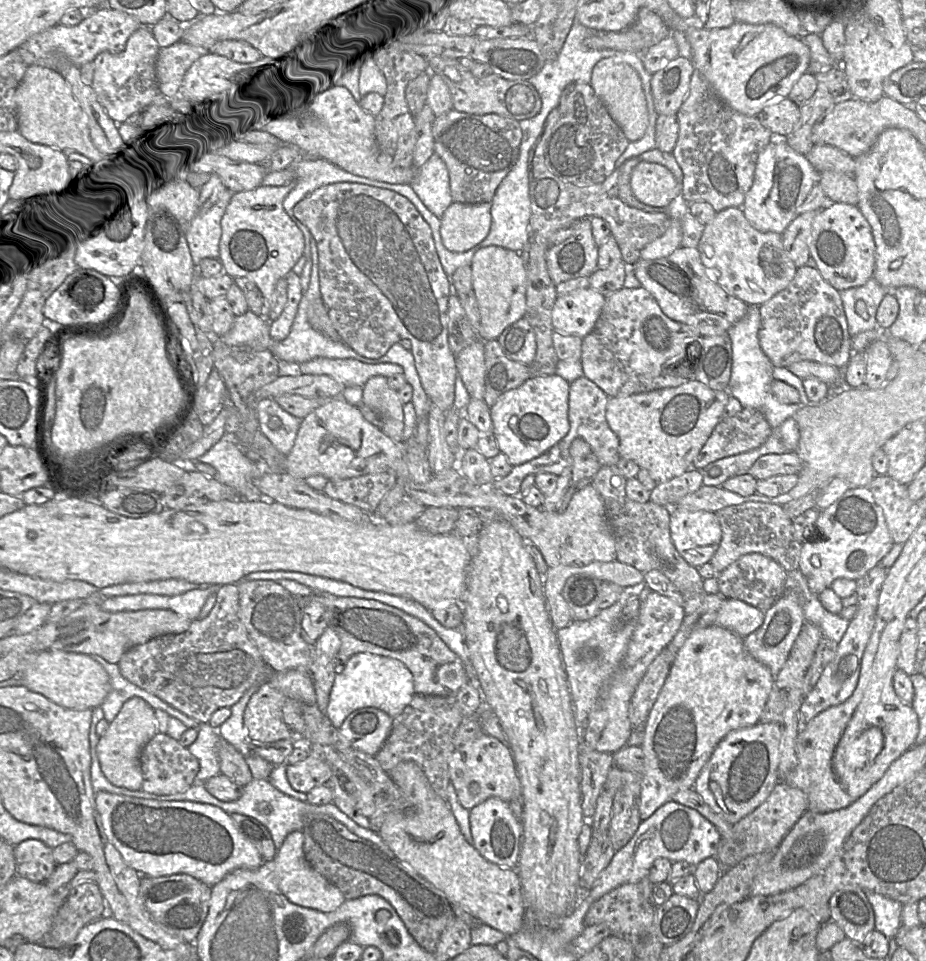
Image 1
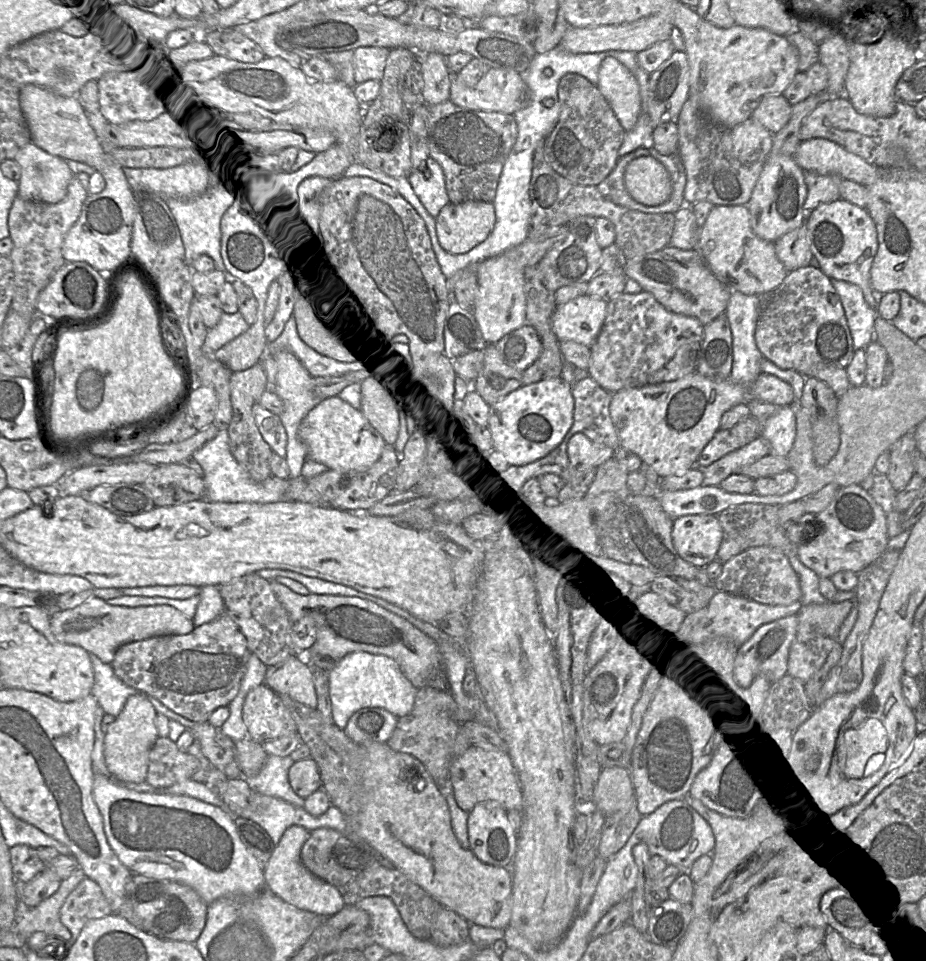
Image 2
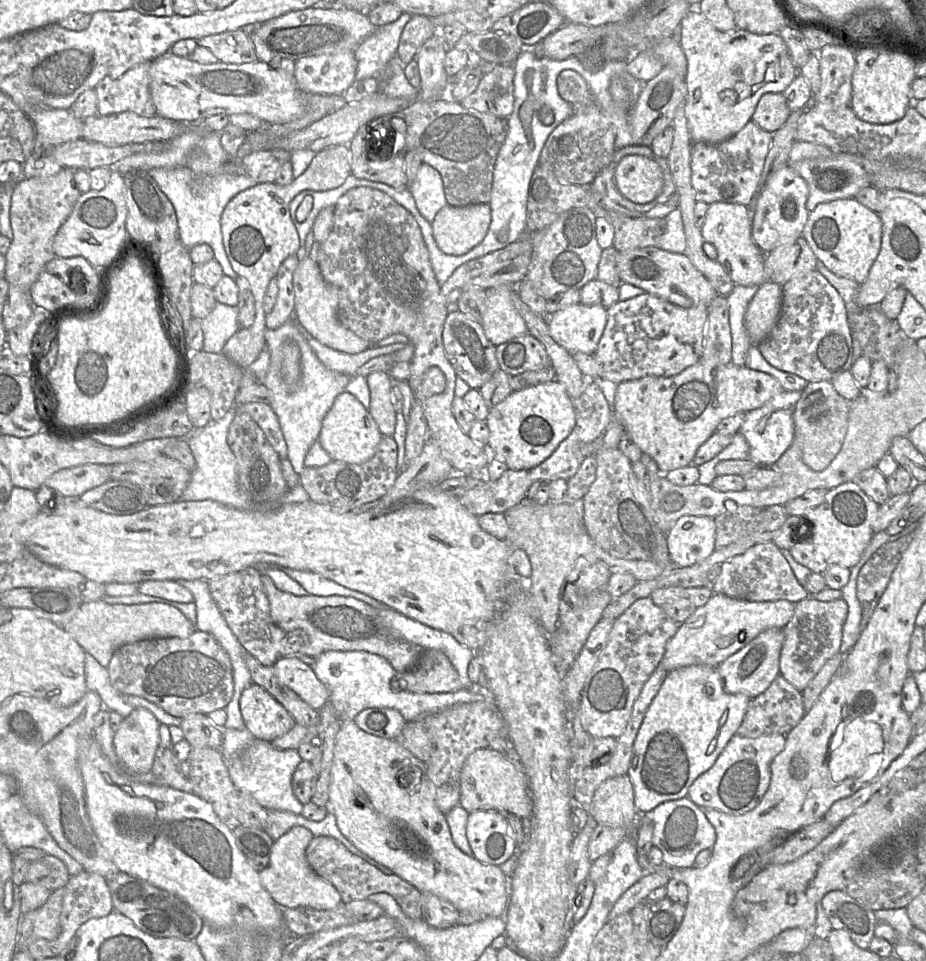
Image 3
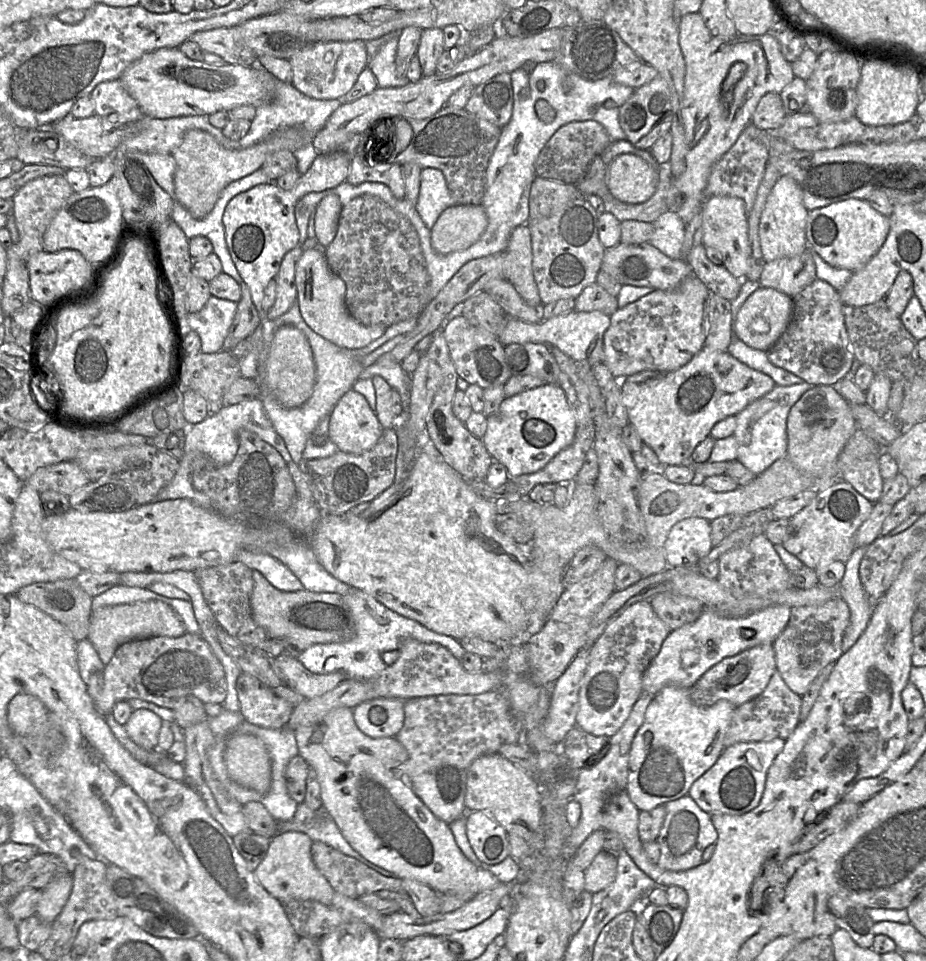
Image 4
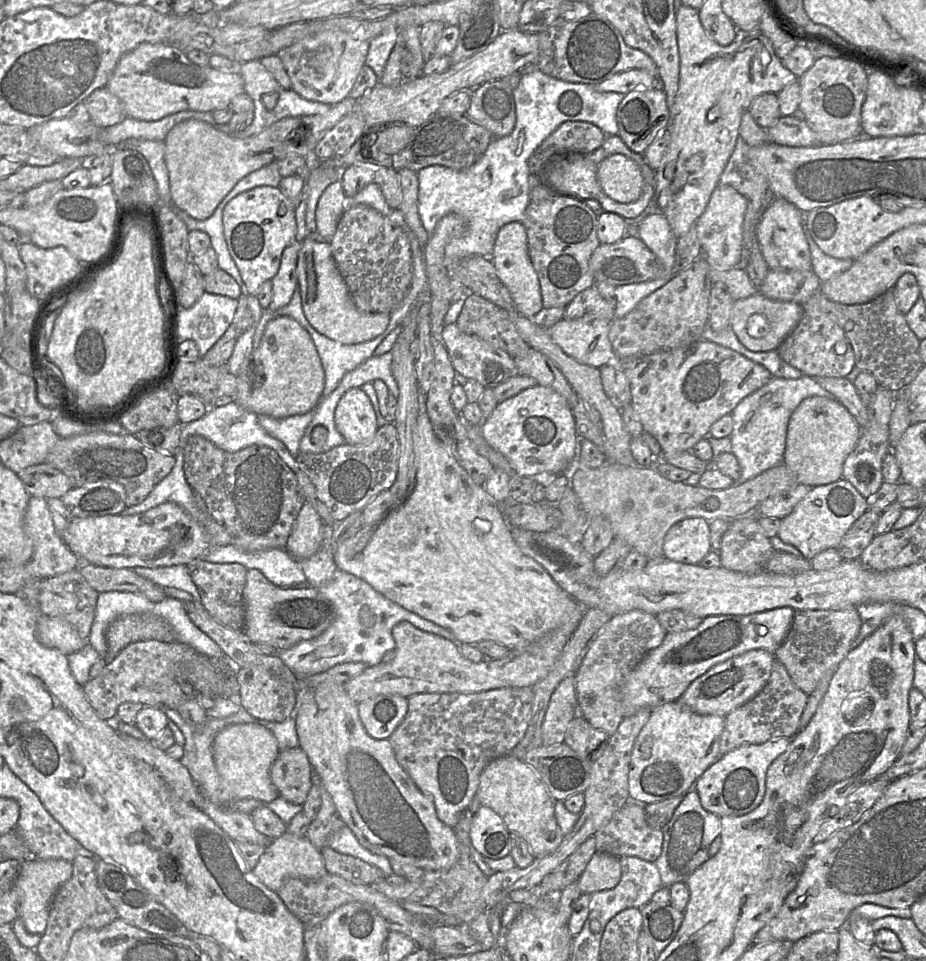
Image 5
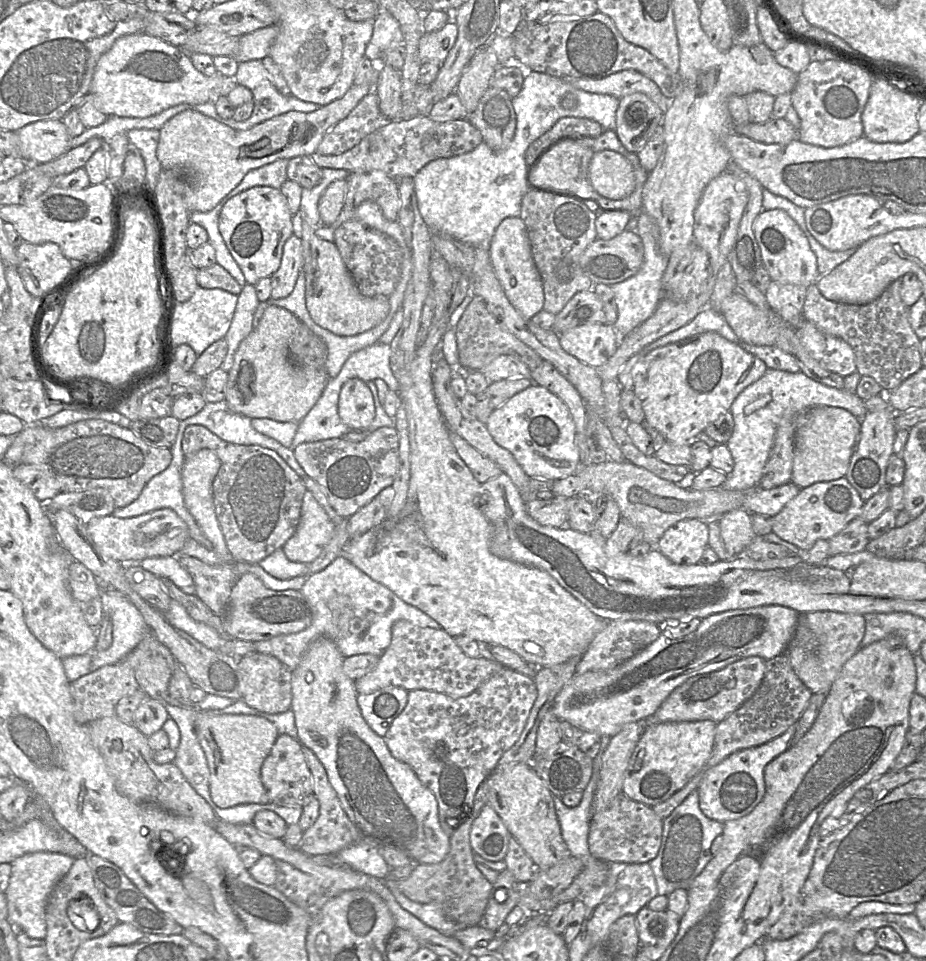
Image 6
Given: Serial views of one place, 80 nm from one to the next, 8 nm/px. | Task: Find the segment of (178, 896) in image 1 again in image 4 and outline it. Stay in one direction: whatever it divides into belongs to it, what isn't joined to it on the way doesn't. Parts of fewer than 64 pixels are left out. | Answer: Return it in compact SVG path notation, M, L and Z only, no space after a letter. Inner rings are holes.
M107 863L106 882L115 901L118 916L128 918L148 934L168 939L198 939L200 937L199 932L187 917L139 878Z

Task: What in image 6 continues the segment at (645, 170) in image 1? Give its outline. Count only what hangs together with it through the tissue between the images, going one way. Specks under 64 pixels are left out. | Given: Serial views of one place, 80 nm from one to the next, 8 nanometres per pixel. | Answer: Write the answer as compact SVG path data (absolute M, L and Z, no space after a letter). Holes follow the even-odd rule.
M612 150L594 152L588 168L591 188L609 199L624 199L635 190L629 161Z

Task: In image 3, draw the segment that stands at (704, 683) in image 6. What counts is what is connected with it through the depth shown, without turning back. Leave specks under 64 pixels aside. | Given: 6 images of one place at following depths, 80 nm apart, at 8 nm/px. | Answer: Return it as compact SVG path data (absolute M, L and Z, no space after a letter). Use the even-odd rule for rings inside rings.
M770 628L761 632L744 648L717 666L723 691L728 694L745 694L753 699L762 694L780 674L780 652L784 642L783 628Z

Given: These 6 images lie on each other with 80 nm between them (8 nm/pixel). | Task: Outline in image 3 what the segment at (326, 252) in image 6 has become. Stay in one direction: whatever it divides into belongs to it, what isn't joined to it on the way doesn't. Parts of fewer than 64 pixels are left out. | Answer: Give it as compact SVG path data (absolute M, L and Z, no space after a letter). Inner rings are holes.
M309 256L299 260L293 275L293 286L297 323L321 344L349 354L360 353L371 346L367 340L360 338L338 321L338 289L324 280L317 261Z

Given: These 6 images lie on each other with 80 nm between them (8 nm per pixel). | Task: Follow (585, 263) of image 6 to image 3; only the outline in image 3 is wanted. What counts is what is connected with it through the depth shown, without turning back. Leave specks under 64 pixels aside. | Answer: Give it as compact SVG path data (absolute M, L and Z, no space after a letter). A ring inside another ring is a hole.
M644 247L620 252L617 259L622 282L633 284L645 292L682 308L698 305L708 307L717 296L710 282L694 267L683 253L673 253L658 247Z

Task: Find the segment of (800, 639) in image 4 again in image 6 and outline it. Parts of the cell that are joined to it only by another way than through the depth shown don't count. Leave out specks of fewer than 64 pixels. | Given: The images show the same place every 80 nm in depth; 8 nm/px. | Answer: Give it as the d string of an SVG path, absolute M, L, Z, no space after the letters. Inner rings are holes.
M836 611L798 614L795 633L786 652L799 679L812 692L827 695L844 664L861 648L866 622L863 615Z

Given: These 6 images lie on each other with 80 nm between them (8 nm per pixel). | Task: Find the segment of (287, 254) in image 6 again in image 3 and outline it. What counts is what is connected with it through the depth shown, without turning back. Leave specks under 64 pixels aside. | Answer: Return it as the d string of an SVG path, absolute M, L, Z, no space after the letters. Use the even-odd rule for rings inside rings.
M297 254L288 256L280 265L276 278L278 281L278 295L270 314L266 316L268 329L277 329L295 316L295 291L293 275L298 265Z

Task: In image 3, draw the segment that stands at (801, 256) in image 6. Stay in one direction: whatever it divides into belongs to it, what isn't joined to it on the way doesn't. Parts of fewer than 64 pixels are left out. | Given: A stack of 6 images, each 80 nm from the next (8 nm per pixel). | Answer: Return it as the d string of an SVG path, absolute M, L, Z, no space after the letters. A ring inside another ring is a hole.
M789 165L783 166L768 178L759 193L751 222L752 239L763 253L768 254L777 246L792 243L802 236L810 213L806 209L808 195L807 183Z

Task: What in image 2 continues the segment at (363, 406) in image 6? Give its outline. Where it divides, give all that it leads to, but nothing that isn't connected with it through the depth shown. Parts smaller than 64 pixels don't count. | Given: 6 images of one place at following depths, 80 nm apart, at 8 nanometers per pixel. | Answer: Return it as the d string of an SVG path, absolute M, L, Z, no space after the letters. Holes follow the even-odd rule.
M339 395L323 399L300 426L300 437L307 447L307 458L337 471L365 471L381 456L386 446L382 435L370 424L361 410Z

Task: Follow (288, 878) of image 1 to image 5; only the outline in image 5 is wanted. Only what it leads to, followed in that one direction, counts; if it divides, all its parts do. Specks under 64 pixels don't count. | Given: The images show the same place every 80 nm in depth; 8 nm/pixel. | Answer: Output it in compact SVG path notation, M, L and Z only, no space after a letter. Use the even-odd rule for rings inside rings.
M288 831L270 841L252 872L260 882L274 892L277 892L288 878L316 880L327 873L320 850L306 836L297 837Z

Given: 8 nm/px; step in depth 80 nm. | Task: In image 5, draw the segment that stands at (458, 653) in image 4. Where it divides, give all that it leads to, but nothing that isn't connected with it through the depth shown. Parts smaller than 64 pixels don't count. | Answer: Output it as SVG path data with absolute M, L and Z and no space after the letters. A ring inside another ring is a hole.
M338 568L332 579L316 589L330 601L335 616L331 625L319 636L301 641L289 649L278 650L278 657L296 676L312 676L347 662L363 662L369 667L383 662L384 654L395 649L392 629L401 621L448 639L458 647L462 643L446 628L406 610L384 597L364 580Z

